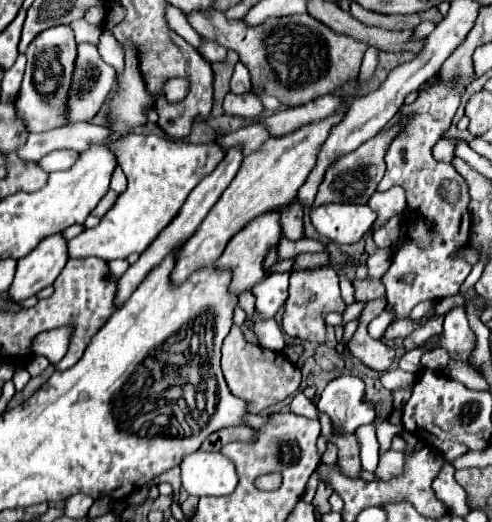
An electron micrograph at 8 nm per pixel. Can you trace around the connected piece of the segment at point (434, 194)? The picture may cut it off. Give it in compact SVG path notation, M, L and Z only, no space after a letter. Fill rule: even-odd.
M438 79L438 83L430 89L420 91L418 99L412 105L404 105L400 109L406 127L404 133L392 141L386 153L388 169L384 179L378 183L378 191L388 191L390 187L400 185L406 191L406 203L410 211L428 221L430 225L430 245L422 249L418 241L414 241L414 237L406 237L402 247L394 249L392 263L380 279L386 287L388 309L396 313L396 319L406 319L412 307L422 301L442 299L446 295L460 293L460 287L470 273L468 261L462 261L462 257L458 257L458 249L464 249L468 245L468 233L472 225L468 213L468 185L452 165L440 163L432 157L432 147L448 131L462 93L464 89L460 87L442 85L442 79ZM438 173L450 173L450 181L448 177L440 179ZM406 273L416 273L414 283L398 281Z

